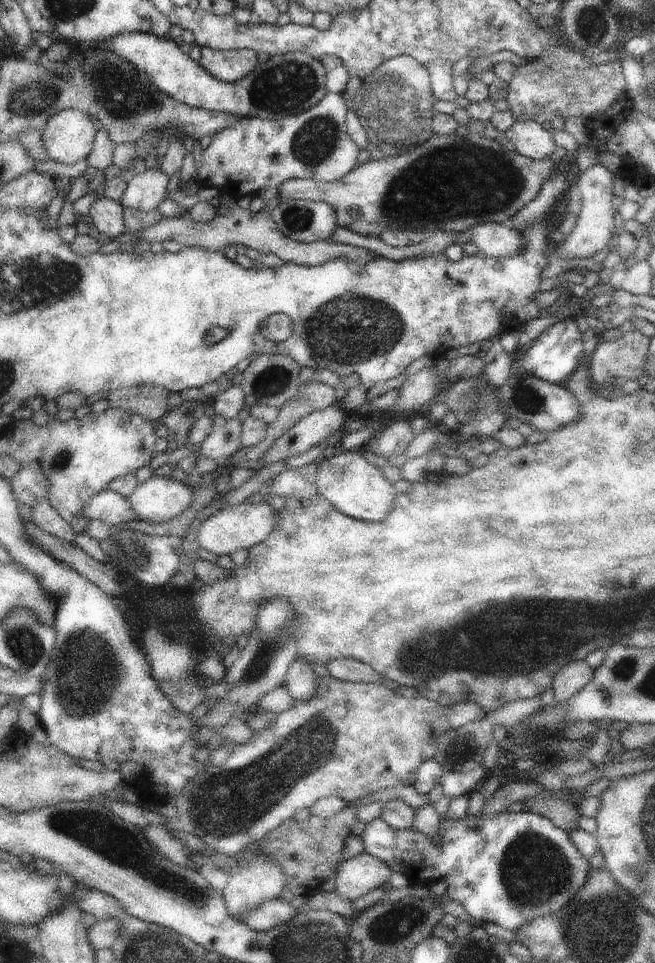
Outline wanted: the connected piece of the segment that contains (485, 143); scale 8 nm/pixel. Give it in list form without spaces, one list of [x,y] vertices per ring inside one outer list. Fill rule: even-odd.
[[[468,132],[466,136],[458,136],[456,133],[434,133],[423,144],[405,154],[360,163],[340,180],[322,182],[313,179],[287,179],[278,190],[281,201],[303,199],[333,205],[342,228],[367,237],[377,237],[384,228],[402,228],[420,234],[432,231],[457,233],[468,231],[468,228],[482,222],[508,223],[526,204],[535,200],[546,180],[562,170],[559,169],[563,166],[560,165],[562,161],[551,158],[533,160],[480,134]]]

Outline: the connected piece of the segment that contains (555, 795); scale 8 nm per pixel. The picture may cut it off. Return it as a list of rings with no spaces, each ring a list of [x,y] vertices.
[[[584,789],[549,791],[542,797],[528,796],[522,803],[525,804],[525,812],[540,814],[557,828],[569,833],[579,829],[578,822],[582,815],[579,814],[578,807],[586,799],[583,791]]]

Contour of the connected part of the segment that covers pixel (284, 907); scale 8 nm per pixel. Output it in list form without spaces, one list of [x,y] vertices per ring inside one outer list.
[[[277,898],[260,904],[256,909],[250,908],[250,911],[242,916],[242,922],[250,929],[267,932],[289,923],[294,916],[295,910],[292,905]]]

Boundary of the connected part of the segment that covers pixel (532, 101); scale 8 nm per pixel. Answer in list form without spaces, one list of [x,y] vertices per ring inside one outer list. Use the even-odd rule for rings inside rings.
[[[554,44],[553,48],[550,48],[547,52],[542,52],[541,56],[538,56],[535,60],[530,60],[522,66],[516,68],[512,80],[508,83],[508,96],[506,96],[506,101],[508,101],[508,111],[515,117],[517,121],[528,121],[534,120],[537,124],[544,124],[544,122],[552,121],[556,117],[561,116],[562,119],[567,119],[570,116],[583,117],[585,119],[591,118],[593,114],[602,114],[602,112],[608,110],[610,106],[614,105],[622,96],[625,95],[626,82],[623,74],[623,68],[621,66],[620,60],[609,61],[607,64],[594,64],[592,62],[592,57],[584,56],[579,51],[571,49],[567,44]]]

